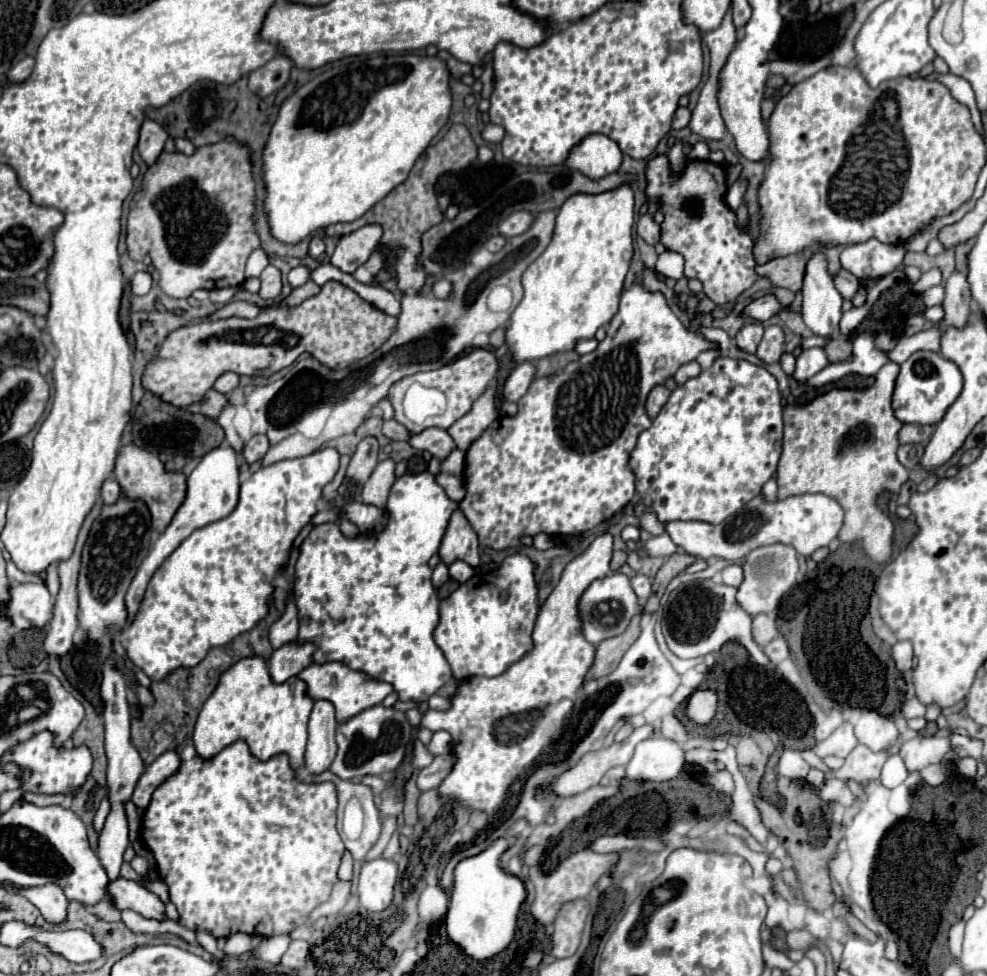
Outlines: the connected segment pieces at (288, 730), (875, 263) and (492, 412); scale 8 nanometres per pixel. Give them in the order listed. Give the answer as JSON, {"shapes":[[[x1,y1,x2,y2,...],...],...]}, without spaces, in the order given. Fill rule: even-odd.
{"shapes":[[[262,657,240,659,222,673,216,691,210,695,198,715,192,737,196,753,204,759,210,759,236,739,244,739,258,759,266,761,272,755,286,753,292,767,298,771,304,763,308,737,306,727,312,705,314,701,308,695,308,687,298,677,292,677,284,683,274,683]],[[868,239,864,243,846,245,840,253,840,263,860,279,878,279,898,269,904,253,902,245,886,245,878,239]],[[496,383,490,385,472,405,468,415,458,419,450,429,448,435,454,439,456,447,466,451,466,447,478,439,478,435,494,421,498,419,498,409,496,409]]]}

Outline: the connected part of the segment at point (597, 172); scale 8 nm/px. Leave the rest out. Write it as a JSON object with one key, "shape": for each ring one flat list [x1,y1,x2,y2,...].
{"shape":[[600,133,586,135,582,141,578,141,564,161,566,167,584,173,590,179,600,179,608,173,614,173,620,167,620,163,622,163,620,147]]}

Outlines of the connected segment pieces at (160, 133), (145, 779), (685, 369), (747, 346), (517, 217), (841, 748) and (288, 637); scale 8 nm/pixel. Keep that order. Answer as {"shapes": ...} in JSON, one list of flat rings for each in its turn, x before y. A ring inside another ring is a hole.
{"shapes":[[[144,119,140,127,140,139,138,139,138,151,146,165,154,163,160,151,164,149,164,141,168,139,168,133,162,125,158,125,152,119]],[[166,751,164,755,160,755,140,775,140,779,136,783,136,789,134,789,134,795,132,795,132,803,138,809,144,809,150,803,154,787,164,783,170,775,174,775,174,771,178,771,178,765,180,765,180,757,178,757,176,751]],[[690,361,690,363,682,365,682,367,676,371,674,379,676,379,676,383,678,383,678,385,682,385,682,383,686,383,688,379,698,377,698,375,700,375,700,371,702,371,702,367,700,367,696,361]],[[750,323,750,325,744,325,740,329,740,333,736,335,736,343,742,351,746,353,756,353,758,349,758,343,762,341,762,333,764,333,764,327,760,323]],[[516,211,512,215,508,215,500,225,498,225,498,231,500,235,504,237,516,237,516,235,522,235,524,231,530,229,530,225,534,223,534,215,530,211]],[[846,723,842,727,838,727,826,741,816,743,814,753,818,753,820,757,826,757,826,755,846,757,854,747,856,747,856,735,854,735,852,725]],[[290,595,286,599,284,615,270,627,270,643,274,649,282,647,284,643,290,643,298,637,298,609,294,603,294,597]]]}

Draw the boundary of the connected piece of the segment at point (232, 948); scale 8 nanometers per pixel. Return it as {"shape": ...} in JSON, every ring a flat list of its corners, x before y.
{"shape":[[236,933,236,935,226,939,224,953,228,953,228,955,244,955,250,949,252,949,252,937,246,935,246,933]]}

